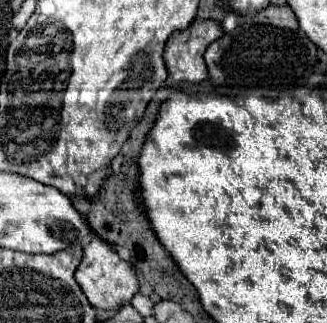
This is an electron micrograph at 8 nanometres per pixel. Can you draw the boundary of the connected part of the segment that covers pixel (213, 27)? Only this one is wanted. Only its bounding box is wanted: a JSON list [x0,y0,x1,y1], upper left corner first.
[164,19,224,85]

